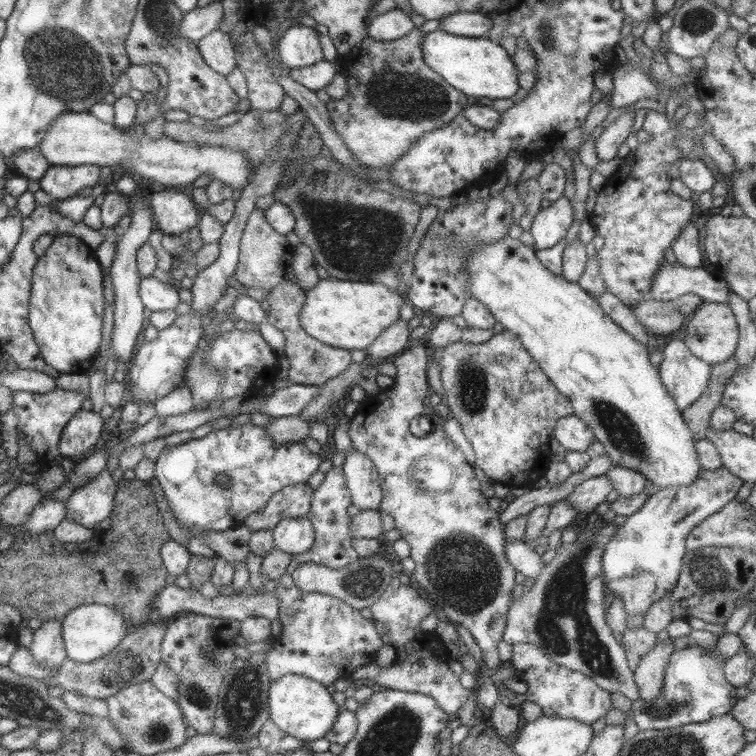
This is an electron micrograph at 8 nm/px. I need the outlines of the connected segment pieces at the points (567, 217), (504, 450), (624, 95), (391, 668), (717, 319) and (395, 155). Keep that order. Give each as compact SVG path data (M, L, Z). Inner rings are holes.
M563 195L549 206L539 209L529 230L535 250L551 248L565 238L574 222L573 211L572 204Z
M503 329L486 341L453 342L443 348L429 351L433 361L441 365L440 380L445 391L442 400L461 427L465 438L472 446L475 466L483 471L487 479L497 480L505 486L531 487L545 476L550 456L548 446L558 418L573 414L571 403L545 377L531 355L523 348L517 334Z
M624 63L610 71L613 83L610 104L613 109L629 106L638 100L657 99L657 87L641 68Z
M391 568L390 582L385 586L385 591L368 608L371 610L372 621L383 624L387 629L385 635L389 637L389 645L395 649L395 659L387 667L379 667L374 662L361 665L352 670L349 679L355 681L363 678L382 687L427 694L445 715L454 717L459 707L470 696L471 689L463 688L458 676L449 669L447 664L454 658L447 654L446 644L443 644L433 631L427 633L419 629L421 620L435 611L432 604L413 584L400 584L397 572Z
M703 302L690 316L682 339L694 357L707 364L720 364L733 358L738 341L738 328L729 305Z
M413 27L405 36L395 38L395 40L375 40L369 35L365 35L365 37L361 39L360 44L348 51L341 59L341 64L345 69L345 81L348 84L347 95L343 96L340 100L329 100L326 105L326 110L329 114L331 127L341 138L341 141L343 141L345 149L353 156L354 160L357 160L359 164L363 164L365 167L370 166L373 168L386 169L388 171L388 168L397 162L399 158L403 157L404 153L410 149L415 140L419 140L422 138L423 134L426 134L431 130L436 130L439 126L444 126L447 122L450 122L457 116L457 114L461 114L467 106L467 96L465 94L462 94L459 90L453 88L453 86L447 85L447 82L443 81L443 78L441 78L439 74L431 71L431 69L425 65L423 55L421 55L421 47L419 47L421 46L421 40L423 40L425 34L425 32L421 32L417 27Z

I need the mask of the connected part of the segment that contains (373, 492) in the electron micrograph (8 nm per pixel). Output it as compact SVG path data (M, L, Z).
M351 448L349 452L345 452L341 468L352 504L357 506L359 511L378 510L382 492L371 460Z

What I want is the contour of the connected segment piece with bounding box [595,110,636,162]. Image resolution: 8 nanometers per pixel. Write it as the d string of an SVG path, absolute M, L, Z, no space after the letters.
M628 110L617 116L609 126L604 128L601 135L595 141L595 155L599 161L607 161L620 154L619 149L624 145L624 141L632 133L632 125L636 110Z

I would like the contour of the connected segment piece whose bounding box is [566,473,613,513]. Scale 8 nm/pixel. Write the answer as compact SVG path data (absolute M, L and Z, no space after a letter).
M605 473L583 480L566 498L577 513L591 513L598 504L605 500L605 496L611 492L611 489L613 489L611 480Z

